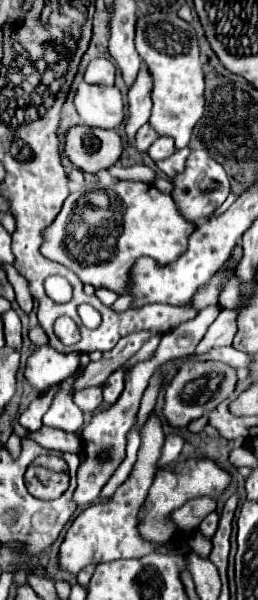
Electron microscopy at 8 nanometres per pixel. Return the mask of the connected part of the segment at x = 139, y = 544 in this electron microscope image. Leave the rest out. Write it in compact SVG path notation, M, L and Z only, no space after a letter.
M149 414L147 422L141 426L141 448L137 454L137 462L129 474L129 478L115 490L115 494L109 500L101 500L85 508L69 526L57 560L61 570L77 576L85 566L89 564L101 564L109 560L119 560L119 558L141 558L147 554L153 554L159 544L145 540L139 534L139 508L143 506L149 486L153 482L153 476L157 472L157 460L161 458L161 448L165 442L165 432L163 432L163 420L157 414Z

